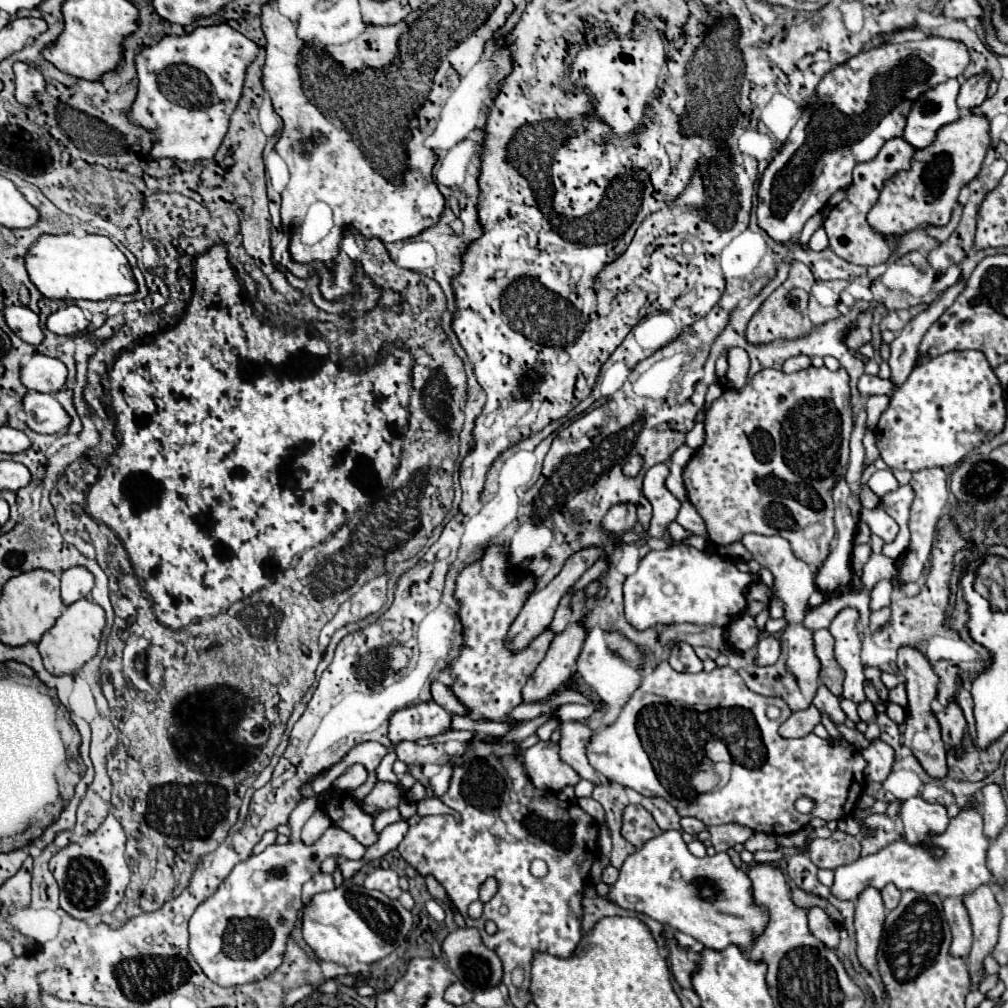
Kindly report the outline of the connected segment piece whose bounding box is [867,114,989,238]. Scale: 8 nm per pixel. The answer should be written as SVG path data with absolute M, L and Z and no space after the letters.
M969 114L943 126L927 148L913 154L909 170L899 170L885 182L877 204L867 214L869 226L887 238L899 238L925 226L945 226L957 204L961 188L979 174L987 144L989 134L985 116Z

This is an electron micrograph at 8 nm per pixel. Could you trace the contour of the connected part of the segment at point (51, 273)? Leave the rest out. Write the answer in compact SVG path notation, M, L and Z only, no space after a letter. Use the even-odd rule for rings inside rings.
M41 234L25 254L25 268L37 290L53 300L105 300L107 296L133 294L137 290L125 254L107 236L99 234L83 238L73 234Z

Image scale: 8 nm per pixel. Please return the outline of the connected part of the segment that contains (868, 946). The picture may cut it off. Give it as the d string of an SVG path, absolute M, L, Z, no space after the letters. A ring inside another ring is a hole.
M873 886L865 888L855 904L855 932L857 932L857 958L865 970L875 972L877 944L881 940L883 920L887 916L881 892Z

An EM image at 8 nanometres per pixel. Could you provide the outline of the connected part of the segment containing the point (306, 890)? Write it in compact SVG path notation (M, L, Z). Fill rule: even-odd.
M319 870L319 872L303 886L303 902L309 900L309 896L311 896L313 892L325 892L325 890L329 890L329 888L335 888L333 876Z

